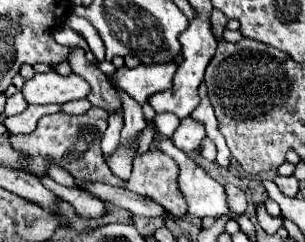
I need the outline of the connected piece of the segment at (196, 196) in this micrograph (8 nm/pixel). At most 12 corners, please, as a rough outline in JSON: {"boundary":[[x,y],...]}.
{"boundary":[[153,127],[153,147],[179,165],[191,217],[229,213],[225,189]]}

